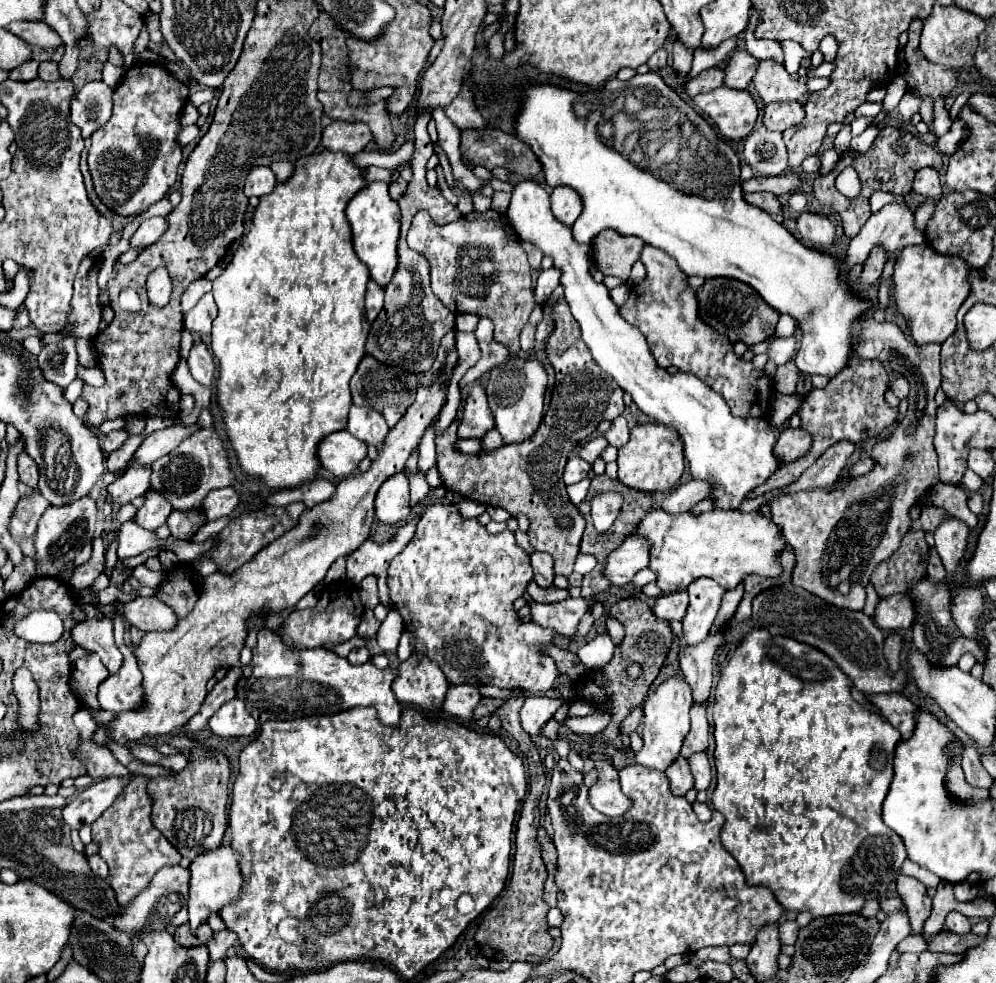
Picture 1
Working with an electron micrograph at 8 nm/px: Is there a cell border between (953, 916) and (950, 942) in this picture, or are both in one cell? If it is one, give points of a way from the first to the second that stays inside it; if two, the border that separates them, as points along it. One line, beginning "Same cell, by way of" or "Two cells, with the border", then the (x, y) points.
Two cells, with the border (944, 929), (953, 931), (958, 935), (968, 934), (971, 932)

